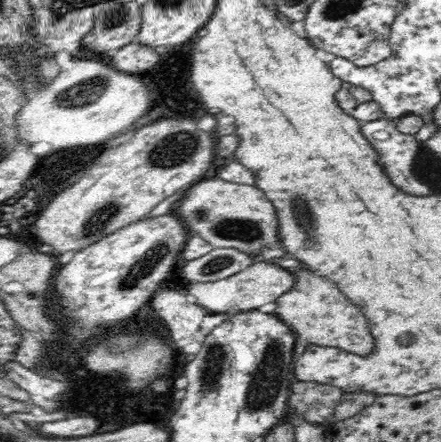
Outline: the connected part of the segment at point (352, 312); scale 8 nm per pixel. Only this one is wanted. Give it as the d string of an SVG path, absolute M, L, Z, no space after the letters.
M296 269L294 286L278 298L278 308L274 313L291 330L308 340L309 344L323 347L341 348L358 356L368 356L374 348L374 336L368 330L364 314L348 302L348 298L332 284L329 278L318 276L312 270Z

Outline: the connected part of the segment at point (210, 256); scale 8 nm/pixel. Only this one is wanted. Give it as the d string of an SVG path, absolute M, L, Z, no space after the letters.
M213 248L191 261L186 261L182 272L188 282L216 282L228 278L258 261L264 261L261 255L246 254L234 248Z

